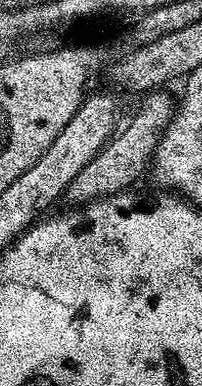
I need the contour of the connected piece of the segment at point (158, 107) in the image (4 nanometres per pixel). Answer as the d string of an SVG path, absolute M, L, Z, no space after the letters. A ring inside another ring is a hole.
M153 90L145 93L139 100L141 100L140 108L136 114L131 118L128 126L123 128L113 135L112 139L105 144L105 148L101 150L90 162L86 164L78 172L74 181L70 182L70 186L67 187L64 198L65 201L69 201L69 205L84 206L96 199L107 199L119 194L122 194L128 186L132 185L143 173L147 173L148 167L151 165L153 154L156 152L157 142L163 135L165 129L168 128L169 122L172 120L172 116L175 112L175 101L171 96L166 94L164 90Z

